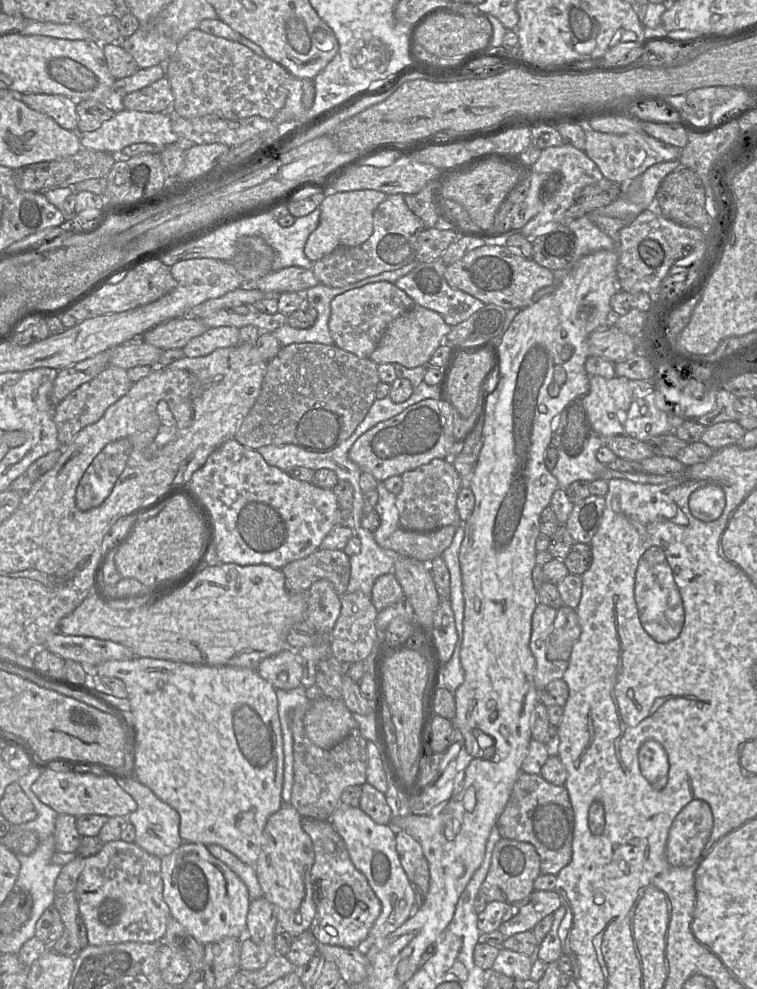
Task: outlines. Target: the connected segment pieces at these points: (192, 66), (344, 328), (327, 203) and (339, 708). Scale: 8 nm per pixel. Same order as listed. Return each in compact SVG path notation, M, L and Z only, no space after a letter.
M199 28L188 32L165 63L174 101L168 112L185 118L216 115L236 120L261 116L272 120L284 107L290 73L277 62L255 54L237 41L208 34Z
M386 281L368 283L337 295L331 301L328 325L334 344L360 358L369 358L388 326L414 305L403 290Z
M376 190L327 193L319 206L319 224L304 246L308 259L316 262L339 247L355 247L364 243L373 232L374 211L386 197L385 193Z
M321 697L310 703L304 720L307 737L316 746L328 750L358 728L352 712L342 699Z

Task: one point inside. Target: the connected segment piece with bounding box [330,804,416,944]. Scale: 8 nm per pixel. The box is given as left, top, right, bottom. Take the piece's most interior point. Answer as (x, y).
(372, 847)

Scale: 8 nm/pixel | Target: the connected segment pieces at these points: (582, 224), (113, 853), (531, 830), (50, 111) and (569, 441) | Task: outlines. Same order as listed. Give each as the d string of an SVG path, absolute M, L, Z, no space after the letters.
M588 216L566 221L566 224L576 238L574 262L593 252L599 250L612 251L616 248L615 242L601 231Z
M121 839L105 843L99 853L85 860L76 886L76 900L88 943L93 946L160 942L171 916L163 899L161 859Z
M520 772L509 800L497 820L501 838L532 844L540 857L542 874L557 874L572 859L574 811L565 786L556 786L540 774Z
M25 93L21 94L21 100L31 109L51 117L62 128L69 131L77 131L77 102L69 97Z
M581 399L572 401L565 410L567 424L562 432L562 447L568 455L577 456L585 448L593 429Z

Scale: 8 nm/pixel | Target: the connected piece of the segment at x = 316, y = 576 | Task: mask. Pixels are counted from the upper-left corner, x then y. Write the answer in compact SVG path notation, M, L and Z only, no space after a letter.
M319 548L309 556L295 560L285 565L281 571L285 576L285 586L293 593L307 593L311 585L320 579L330 581L336 593L341 597L347 592L350 580L350 559L343 550L329 550Z

